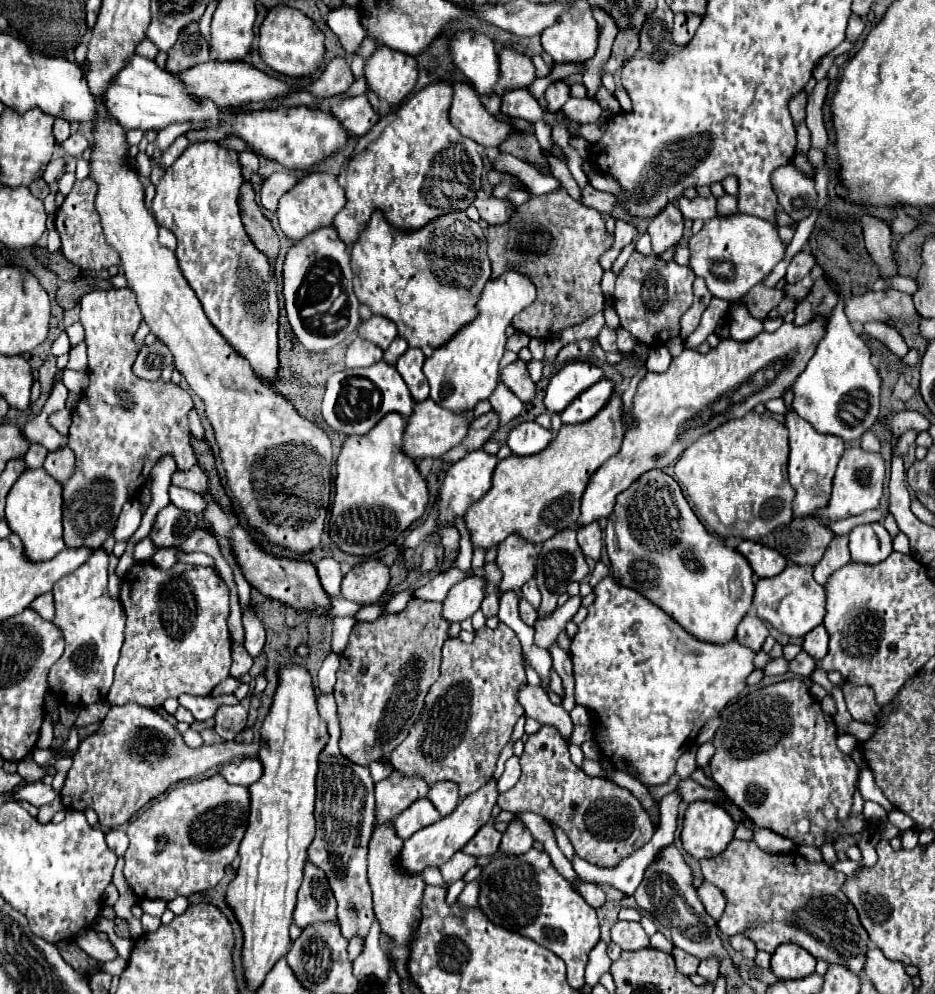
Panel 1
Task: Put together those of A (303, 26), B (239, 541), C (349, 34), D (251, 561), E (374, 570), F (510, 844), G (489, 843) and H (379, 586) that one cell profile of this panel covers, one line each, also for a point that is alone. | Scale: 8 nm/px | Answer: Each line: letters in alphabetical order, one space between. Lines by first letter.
A
B D
C
E H
F
G

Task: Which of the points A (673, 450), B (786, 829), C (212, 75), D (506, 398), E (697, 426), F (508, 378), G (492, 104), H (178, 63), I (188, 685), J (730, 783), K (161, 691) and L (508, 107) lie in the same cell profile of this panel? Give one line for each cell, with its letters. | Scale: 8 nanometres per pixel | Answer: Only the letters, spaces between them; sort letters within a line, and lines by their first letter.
A E
B J
C
D
F
G
H
I K
L

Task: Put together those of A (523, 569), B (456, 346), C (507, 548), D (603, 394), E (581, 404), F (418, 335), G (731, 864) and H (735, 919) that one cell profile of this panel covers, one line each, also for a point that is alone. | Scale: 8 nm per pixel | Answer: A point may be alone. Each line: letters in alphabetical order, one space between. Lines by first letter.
A C
B
D E
F
G H

